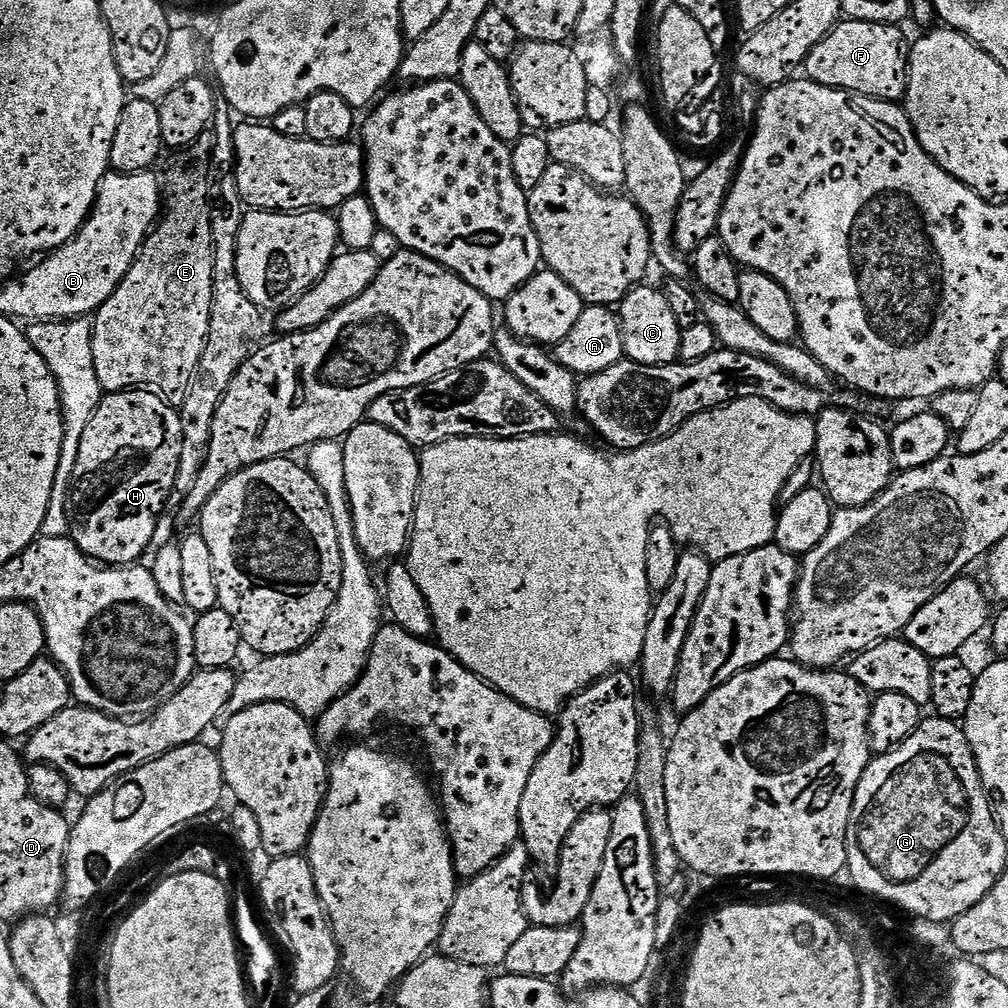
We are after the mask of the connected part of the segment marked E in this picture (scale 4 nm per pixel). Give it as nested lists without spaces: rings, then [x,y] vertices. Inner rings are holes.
[[[196,168],[173,170],[172,177],[166,180],[166,196],[172,199],[172,209],[169,212],[167,209],[163,220],[152,229],[132,269],[112,297],[94,313],[94,370],[98,370],[98,382],[105,393],[155,390],[176,402],[188,395],[196,379],[202,350],[206,350],[206,338],[210,334],[216,261],[212,243],[214,208],[208,205],[209,177],[205,176]]]

